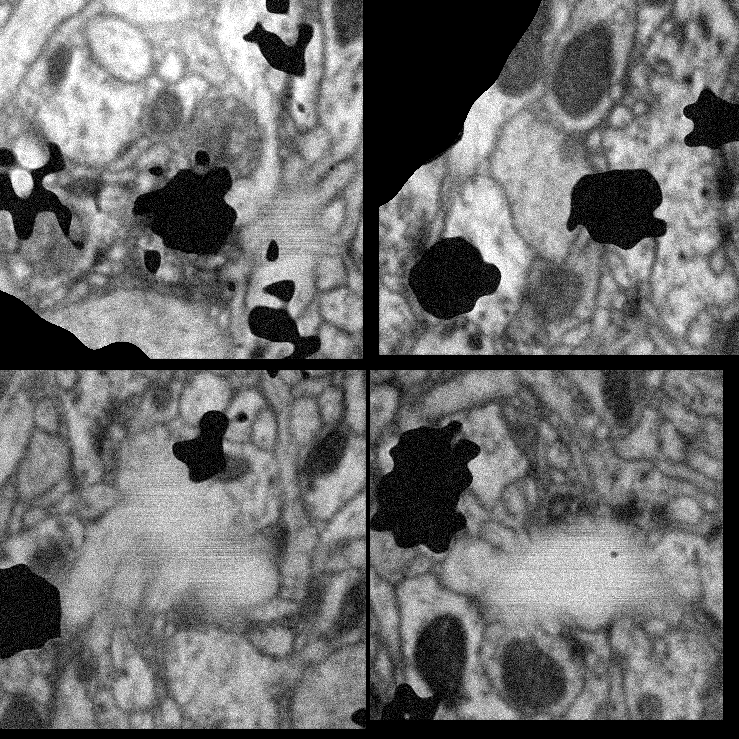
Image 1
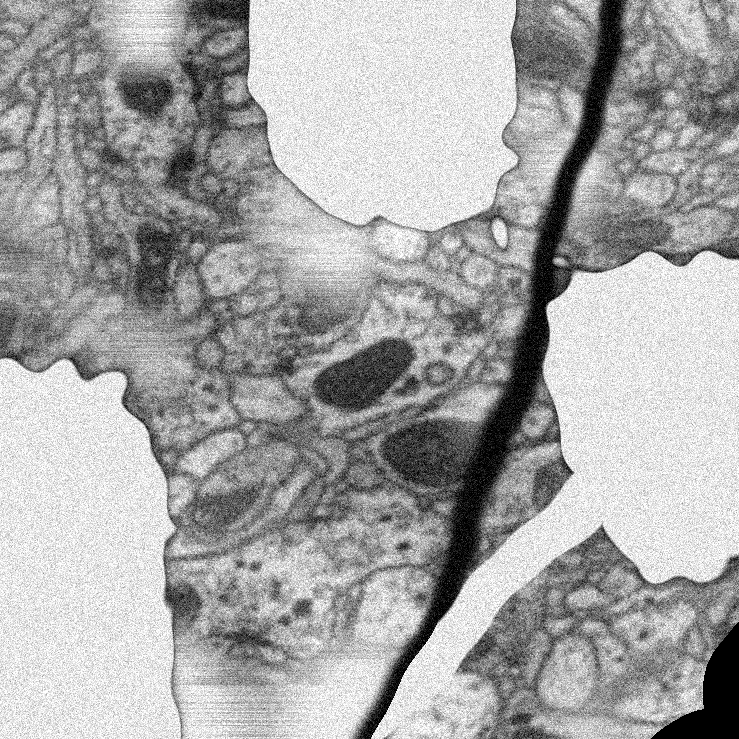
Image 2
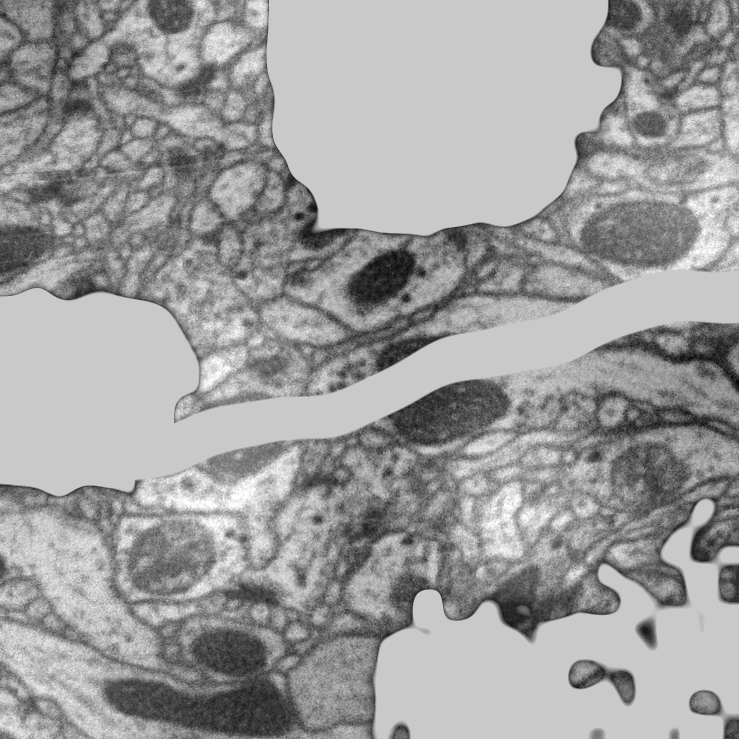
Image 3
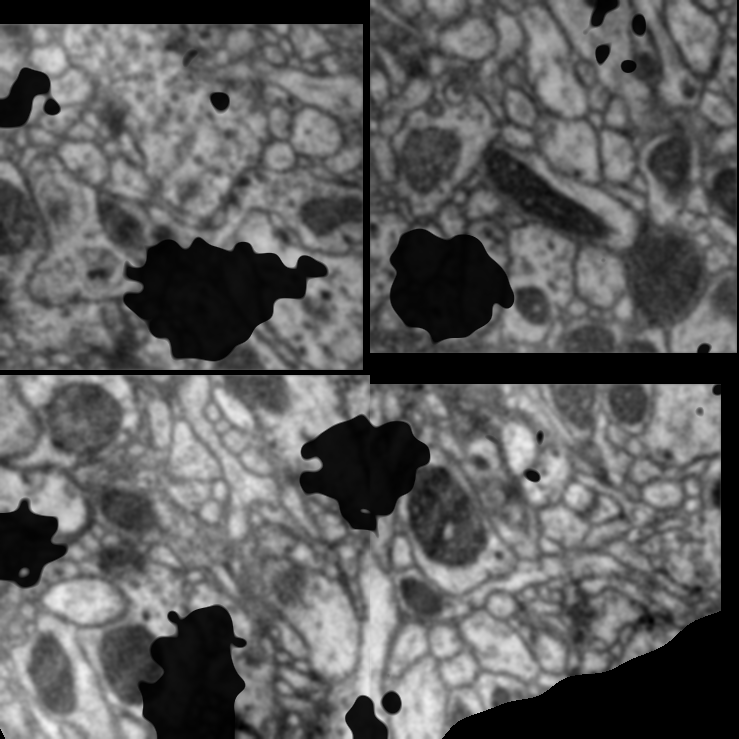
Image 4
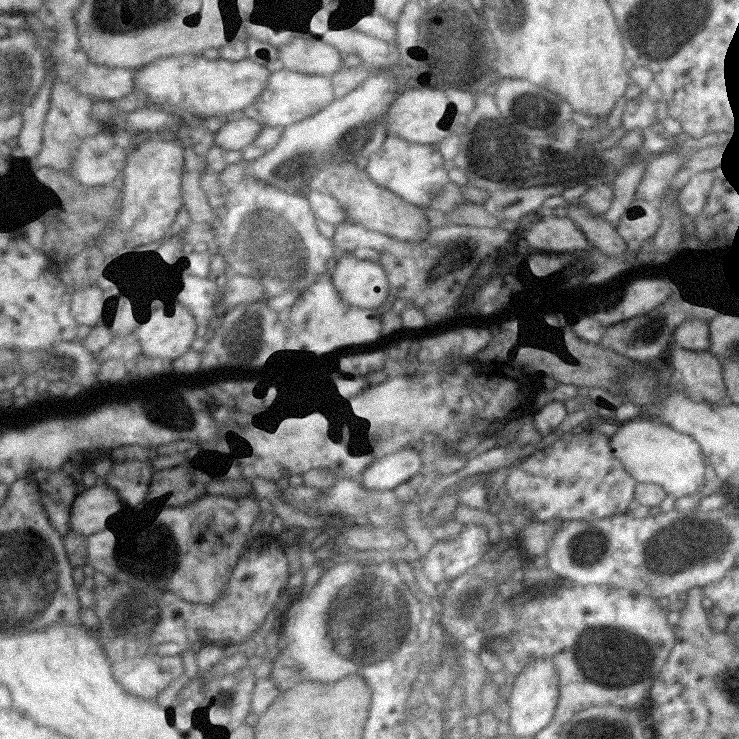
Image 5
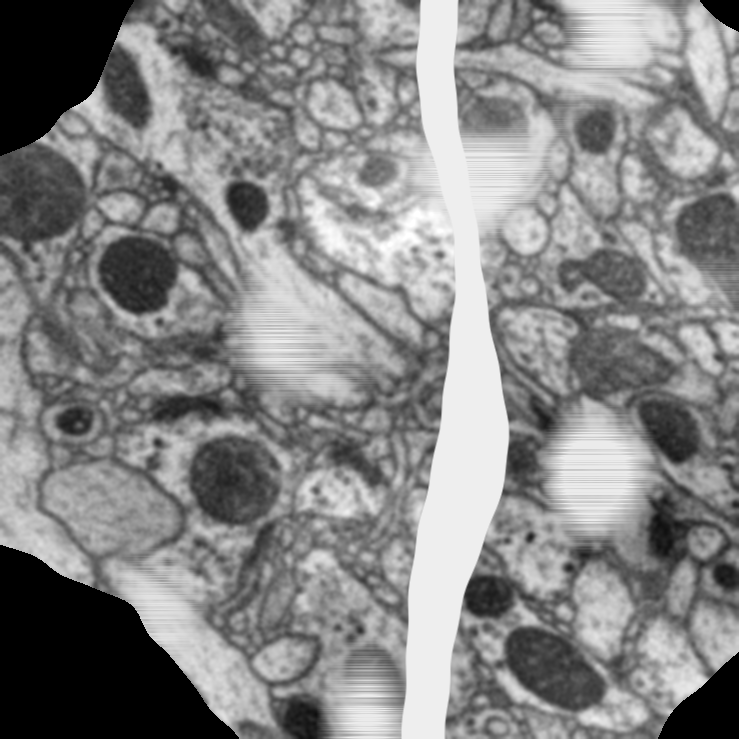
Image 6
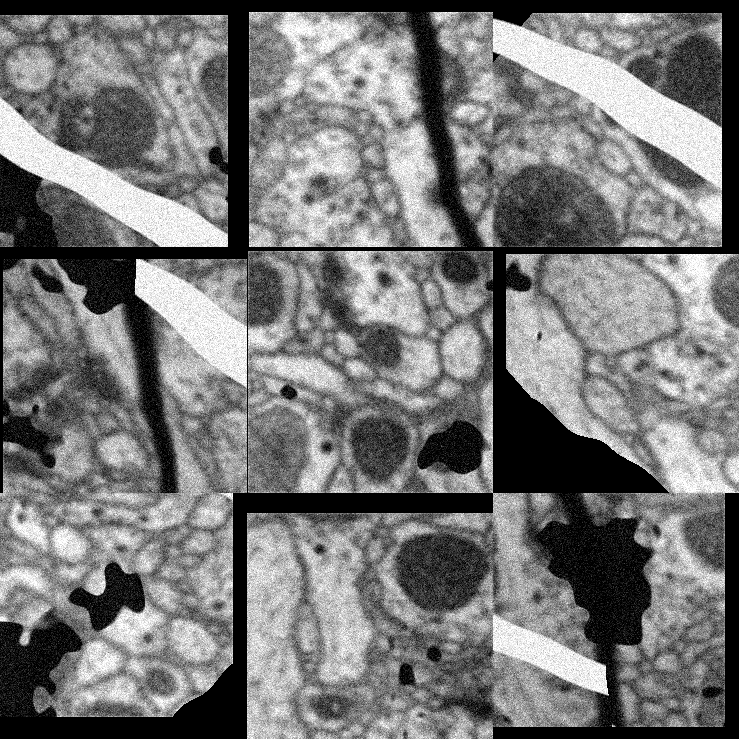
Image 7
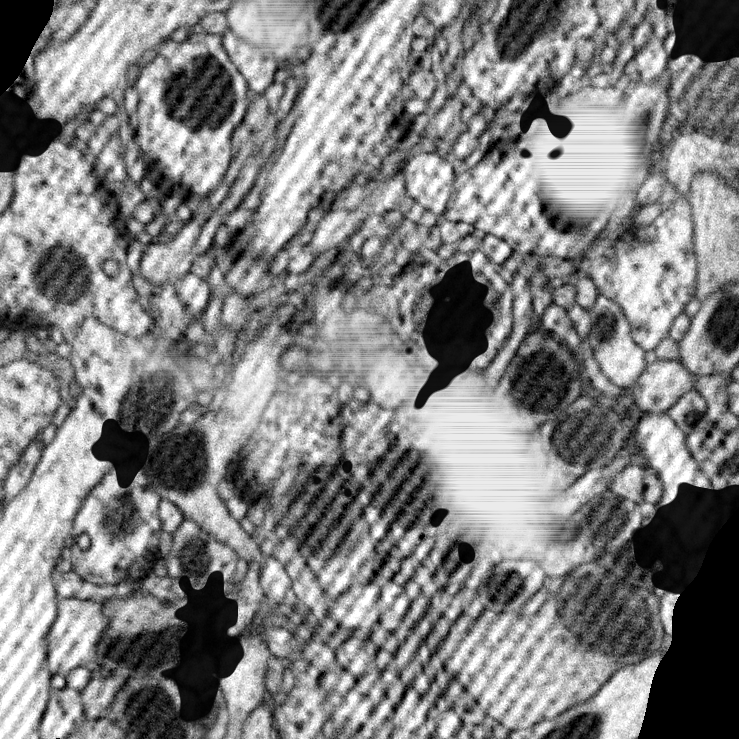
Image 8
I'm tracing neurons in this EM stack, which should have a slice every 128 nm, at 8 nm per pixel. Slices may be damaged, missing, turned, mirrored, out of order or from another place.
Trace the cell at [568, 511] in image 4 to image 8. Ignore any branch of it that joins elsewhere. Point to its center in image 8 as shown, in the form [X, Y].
[359, 656]

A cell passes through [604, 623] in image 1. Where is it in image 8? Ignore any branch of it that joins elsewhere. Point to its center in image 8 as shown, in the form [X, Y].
[429, 179]

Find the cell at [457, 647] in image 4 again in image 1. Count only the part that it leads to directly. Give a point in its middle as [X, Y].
[342, 306]

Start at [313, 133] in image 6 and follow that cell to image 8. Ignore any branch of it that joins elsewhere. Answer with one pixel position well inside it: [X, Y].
[387, 197]

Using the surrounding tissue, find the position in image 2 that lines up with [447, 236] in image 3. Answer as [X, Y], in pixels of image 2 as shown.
[448, 325]

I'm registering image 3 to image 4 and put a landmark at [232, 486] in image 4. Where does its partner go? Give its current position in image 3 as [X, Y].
[534, 484]

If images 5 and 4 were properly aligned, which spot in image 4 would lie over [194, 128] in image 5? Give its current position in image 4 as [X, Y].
[501, 55]

